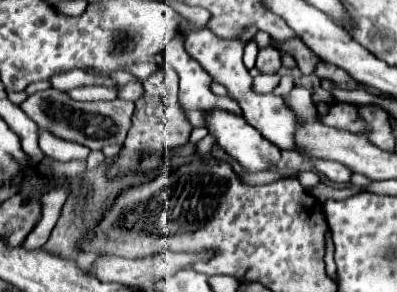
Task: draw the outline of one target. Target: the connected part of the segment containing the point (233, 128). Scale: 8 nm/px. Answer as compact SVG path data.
M211 110L205 118L205 128L229 156L251 172L267 170L281 158L281 150L275 144L269 144L257 128L231 112Z

